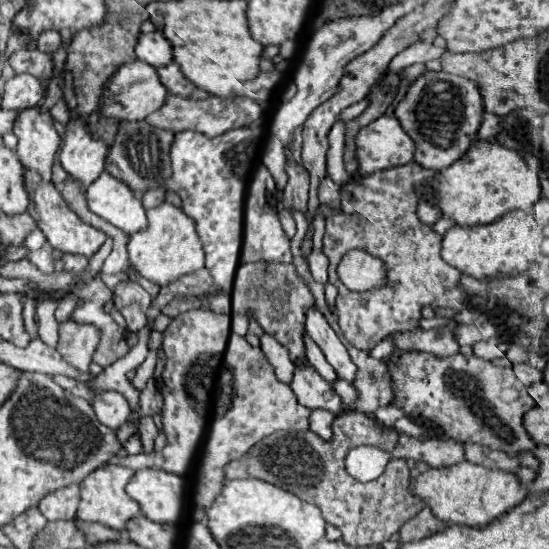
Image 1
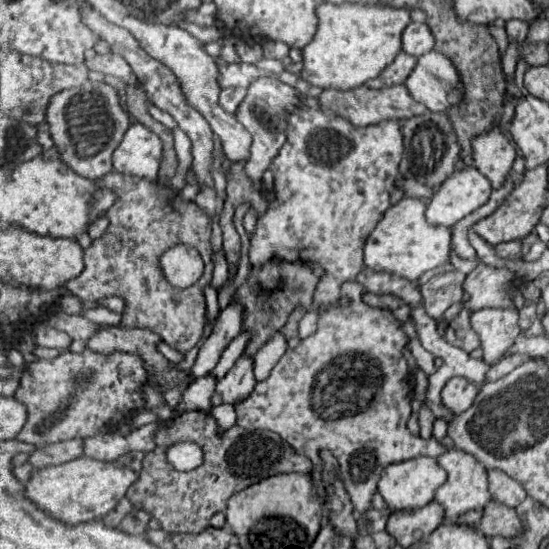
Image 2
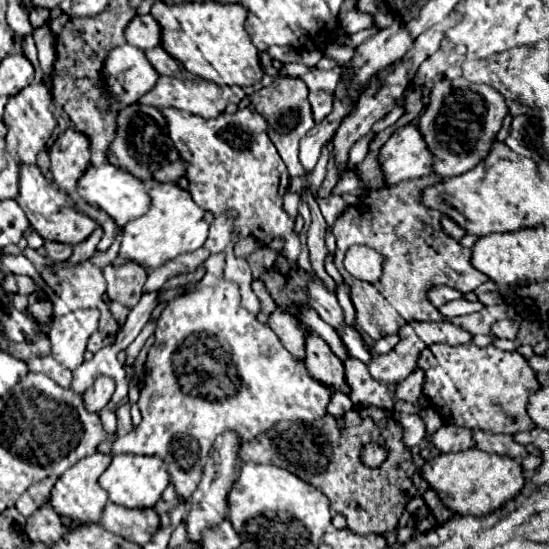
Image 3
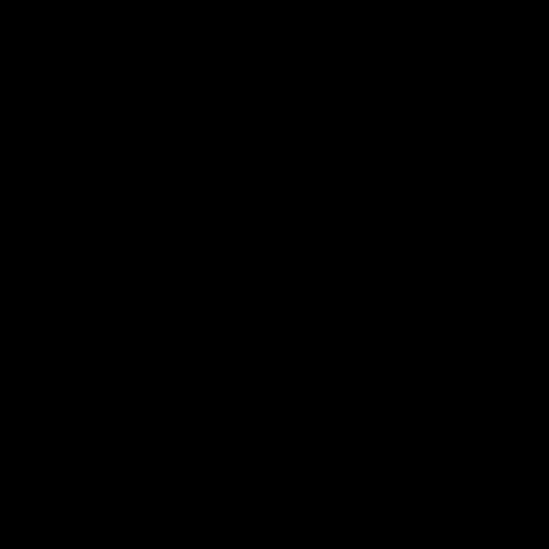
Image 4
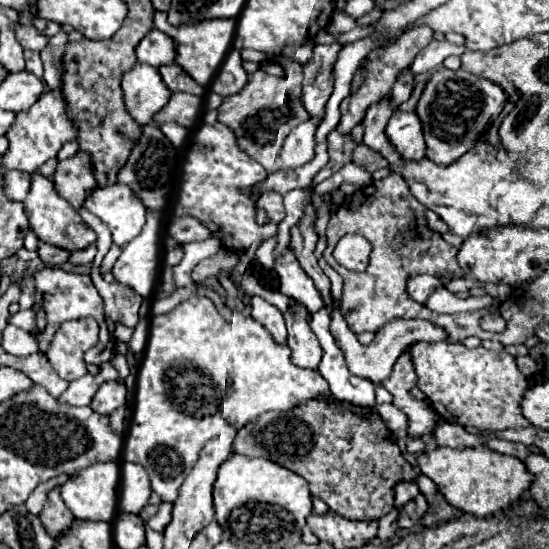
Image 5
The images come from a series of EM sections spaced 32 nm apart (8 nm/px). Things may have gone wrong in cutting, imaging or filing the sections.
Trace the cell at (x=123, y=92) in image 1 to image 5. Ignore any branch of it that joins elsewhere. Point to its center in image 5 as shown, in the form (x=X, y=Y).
(x=146, y=93)

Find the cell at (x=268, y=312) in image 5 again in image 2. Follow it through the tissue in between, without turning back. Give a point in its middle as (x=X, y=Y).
(x=269, y=352)

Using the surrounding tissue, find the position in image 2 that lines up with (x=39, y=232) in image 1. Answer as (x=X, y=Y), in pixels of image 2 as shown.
(x=541, y=222)

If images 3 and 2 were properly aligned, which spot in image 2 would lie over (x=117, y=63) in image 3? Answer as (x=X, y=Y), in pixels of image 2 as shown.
(x=441, y=70)

